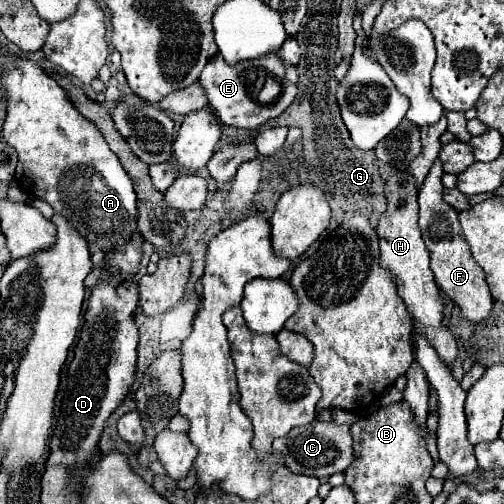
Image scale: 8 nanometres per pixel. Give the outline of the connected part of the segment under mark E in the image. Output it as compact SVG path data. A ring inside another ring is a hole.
M272 53L272 55L268 55L268 57L262 57L262 59L238 63L238 65L234 65L234 67L230 67L230 65L222 59L222 55L216 55L216 57L210 59L208 65L204 67L204 71L202 71L202 75L200 75L200 83L202 83L204 91L208 93L210 107L218 113L218 117L220 117L220 121L222 121L224 125L238 127L238 129L246 129L246 131L248 131L248 129L256 131L256 129L260 129L260 125L264 125L268 119L274 119L274 117L282 115L282 113L288 109L288 105L294 101L294 97L298 95L298 87L296 87L294 83L290 83L284 73L286 73L286 67L284 67L282 59L280 59L276 53ZM252 71L266 71L268 75L274 75L274 77L278 77L278 79L282 81L282 95L276 99L276 103L272 103L272 105L260 105L260 103L254 99L254 95L250 93L250 91L252 91L252 89L250 89L250 73L252 73Z

